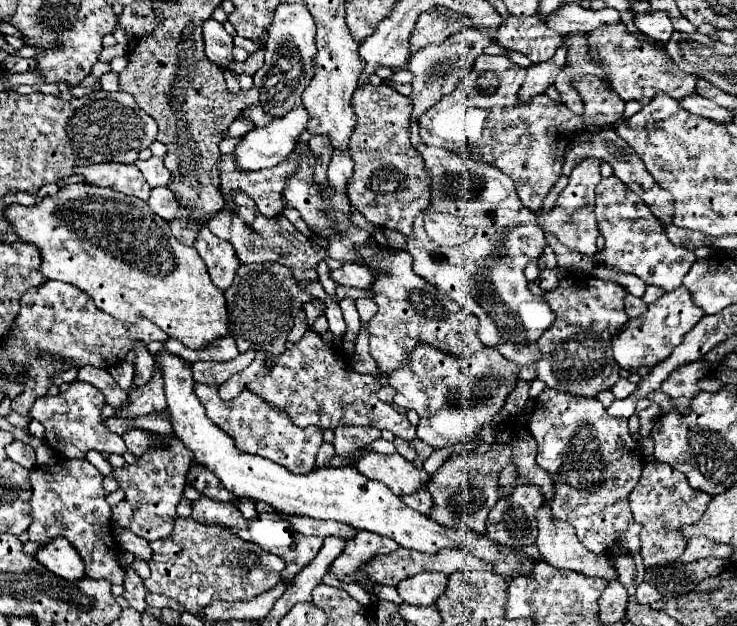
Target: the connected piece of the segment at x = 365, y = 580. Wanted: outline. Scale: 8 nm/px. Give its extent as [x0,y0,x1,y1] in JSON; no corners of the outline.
[328,530,398,584]

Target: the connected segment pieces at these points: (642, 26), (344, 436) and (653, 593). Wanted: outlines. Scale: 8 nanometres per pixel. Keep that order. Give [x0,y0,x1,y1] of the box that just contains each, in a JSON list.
[[634,10,672,42],[334,426,380,458],[636,582,662,604]]

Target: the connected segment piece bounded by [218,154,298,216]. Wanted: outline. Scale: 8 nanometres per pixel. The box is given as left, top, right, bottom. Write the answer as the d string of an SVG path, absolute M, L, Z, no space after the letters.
M222 154L218 162L220 170L220 186L222 194L228 204L230 202L230 192L232 190L242 190L246 192L258 206L258 210L264 216L278 216L282 212L282 190L286 184L286 178L294 174L298 168L296 156L290 154L284 162L280 162L274 168L266 168L260 172L242 172L234 166L234 156L232 154Z

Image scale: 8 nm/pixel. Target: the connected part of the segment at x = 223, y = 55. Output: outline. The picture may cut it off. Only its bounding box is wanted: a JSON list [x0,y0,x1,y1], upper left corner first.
[202,18,234,68]

